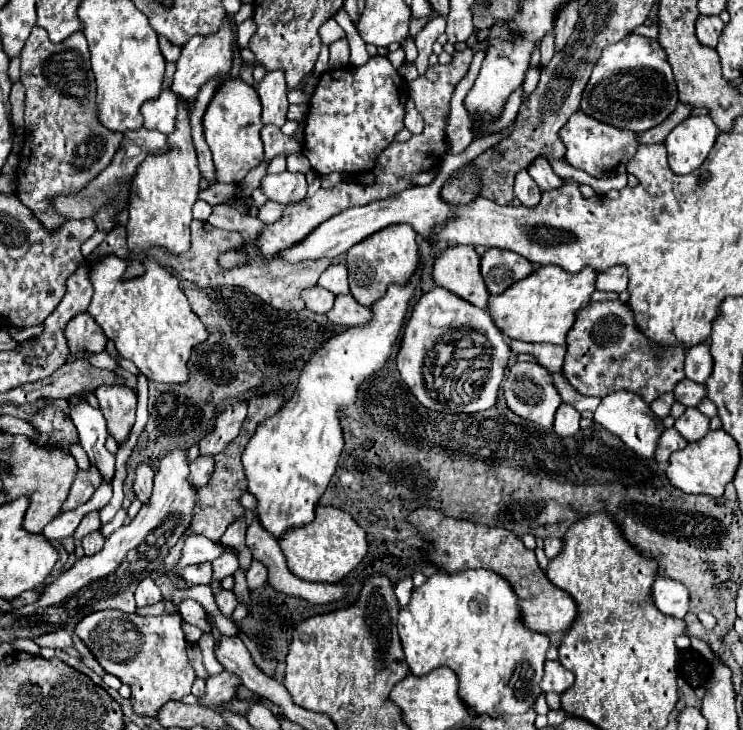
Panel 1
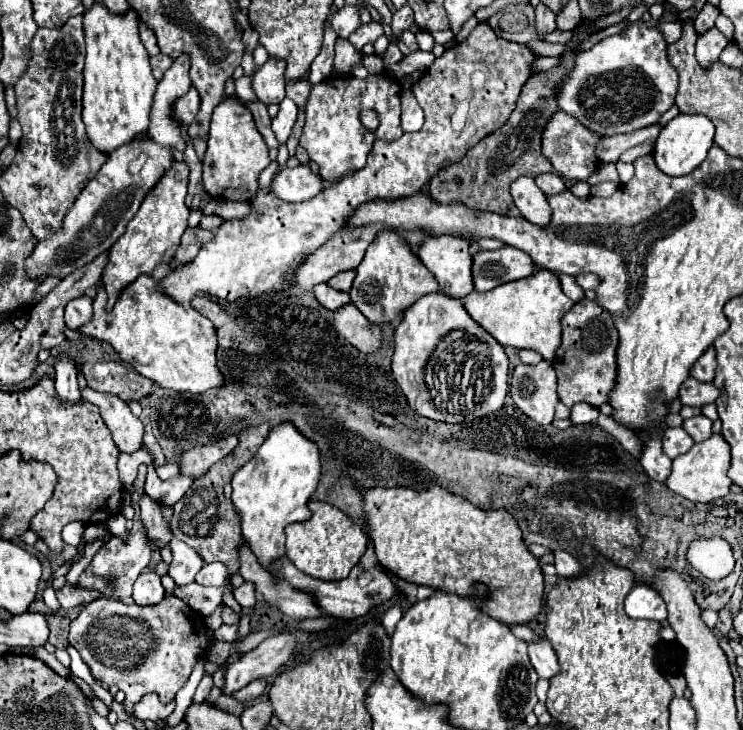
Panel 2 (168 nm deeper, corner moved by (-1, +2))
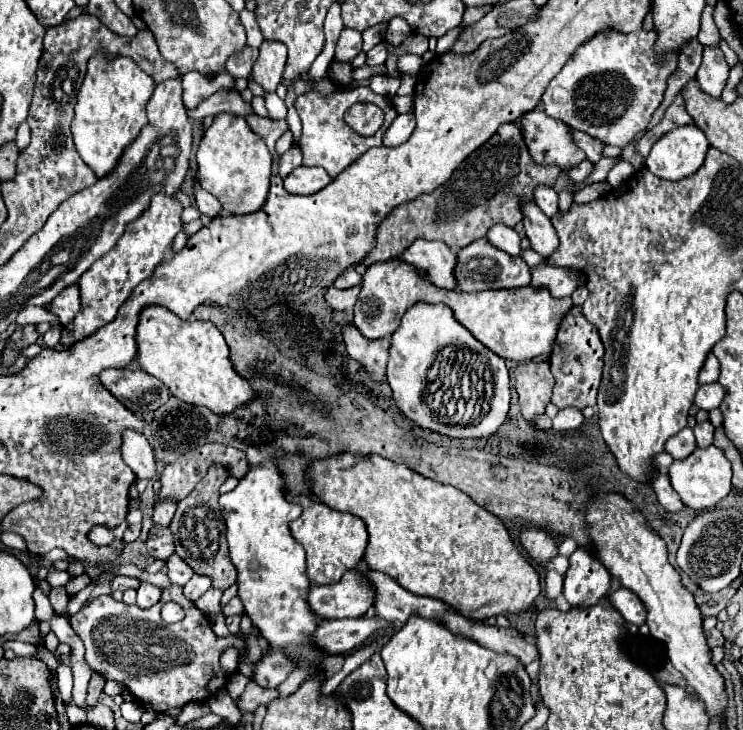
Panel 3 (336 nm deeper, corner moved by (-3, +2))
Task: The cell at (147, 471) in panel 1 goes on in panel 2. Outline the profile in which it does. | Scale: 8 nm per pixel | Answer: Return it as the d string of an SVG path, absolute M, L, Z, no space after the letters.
M146 493L140 497L140 519L142 525L146 529L148 539L158 547L168 547L170 539L172 539L172 531L162 515L162 509L158 507L158 503L154 503Z

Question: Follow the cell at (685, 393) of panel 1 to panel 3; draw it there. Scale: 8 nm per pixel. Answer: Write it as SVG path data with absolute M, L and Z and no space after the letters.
M712 383L712 385L700 385L696 395L694 395L694 405L698 409L706 409L712 411L716 407L720 407L724 399L724 387L720 387L720 383Z

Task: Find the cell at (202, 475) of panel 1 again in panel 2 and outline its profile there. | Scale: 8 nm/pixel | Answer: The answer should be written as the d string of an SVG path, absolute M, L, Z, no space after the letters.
M148 465L148 477L146 477L144 491L158 505L174 507L182 499L182 495L188 491L190 485L192 485L192 479L186 479L182 475L176 475L168 481L160 481L156 475L156 469L152 465Z

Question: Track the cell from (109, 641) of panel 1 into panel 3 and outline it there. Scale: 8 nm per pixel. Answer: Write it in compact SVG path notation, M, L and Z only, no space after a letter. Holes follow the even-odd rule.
M178 585L164 589L162 601L158 601L150 609L140 609L138 605L126 605L123 601L116 601L112 595L100 595L92 599L86 607L82 607L76 615L72 615L70 625L86 647L86 663L90 665L90 669L102 673L106 679L114 679L126 685L128 691L142 703L144 709L152 709L156 713L164 713L172 707L182 707L190 701L208 699L214 693L218 693L228 683L228 677L230 677L228 673L220 669L220 663L218 663L222 651L228 647L238 647L242 653L244 649L244 641L238 635L228 635L226 639L216 637L208 617L192 601L184 597L182 587ZM166 601L176 601L184 609L186 617L180 623L166 625L160 619L160 609Z

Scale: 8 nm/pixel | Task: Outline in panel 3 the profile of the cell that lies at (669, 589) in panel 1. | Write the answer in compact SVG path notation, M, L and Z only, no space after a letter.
M620 587L618 591L610 593L610 601L628 623L638 625L638 627L644 625L644 619L646 619L644 603L640 603L640 597L636 597L632 591L628 591L626 587Z

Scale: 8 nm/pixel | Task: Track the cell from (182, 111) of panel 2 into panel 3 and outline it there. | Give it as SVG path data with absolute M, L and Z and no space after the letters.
M190 71L186 75L182 75L182 87L184 87L184 105L186 109L194 109L200 101L204 101L206 97L210 97L212 93L220 91L220 89L230 89L234 87L234 77L224 71L222 75L216 75L214 79L208 79L196 71Z

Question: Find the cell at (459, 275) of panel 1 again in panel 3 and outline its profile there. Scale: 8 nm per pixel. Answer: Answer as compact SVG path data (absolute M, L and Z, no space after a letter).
M416 239L400 257L402 261L418 267L424 277L428 277L436 287L456 289L456 259L458 253L452 251L446 243Z

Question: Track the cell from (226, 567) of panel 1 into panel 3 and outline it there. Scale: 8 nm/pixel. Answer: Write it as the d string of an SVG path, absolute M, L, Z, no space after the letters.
M194 575L190 579L188 585L184 585L184 595L190 599L190 601L196 601L198 597L202 597L208 589L212 587L212 579L208 579L208 575Z

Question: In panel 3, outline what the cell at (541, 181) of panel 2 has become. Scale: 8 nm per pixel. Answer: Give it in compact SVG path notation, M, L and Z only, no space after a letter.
M548 185L536 187L534 201L548 217L552 217L558 211L558 193L554 191L554 187L548 187Z

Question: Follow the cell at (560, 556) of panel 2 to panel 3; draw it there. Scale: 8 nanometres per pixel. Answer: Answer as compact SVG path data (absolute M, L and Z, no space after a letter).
M576 549L564 575L564 597L574 607L596 605L610 591L608 569L586 549Z

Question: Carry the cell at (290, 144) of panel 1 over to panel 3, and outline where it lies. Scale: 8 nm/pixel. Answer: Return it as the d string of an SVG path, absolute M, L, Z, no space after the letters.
M224 89L224 91L218 91L216 95L210 95L208 99L204 99L204 103L200 103L196 109L188 111L188 115L194 119L204 119L208 115L212 115L212 117L218 115L220 111L234 113L240 117L248 117L254 113L252 105L246 103L236 89Z

